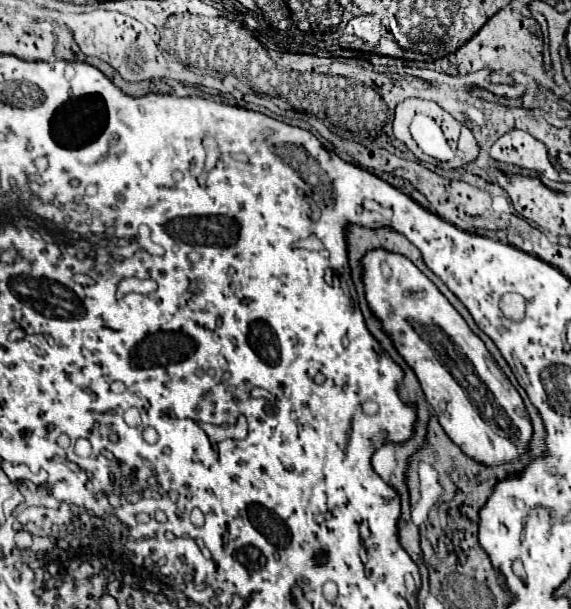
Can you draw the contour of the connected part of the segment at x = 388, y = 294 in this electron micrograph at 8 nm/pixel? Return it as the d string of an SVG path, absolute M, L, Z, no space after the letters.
M384 247L370 249L362 255L360 267L364 295L372 315L378 319L386 335L392 339L396 351L416 373L420 387L448 437L466 455L486 465L512 461L516 455L520 455L532 433L524 403L514 385L508 381L504 371L494 361L494 357L488 353L482 339L468 327L464 317L450 305L450 301L438 291L438 287L408 257L400 253L388 251Z

